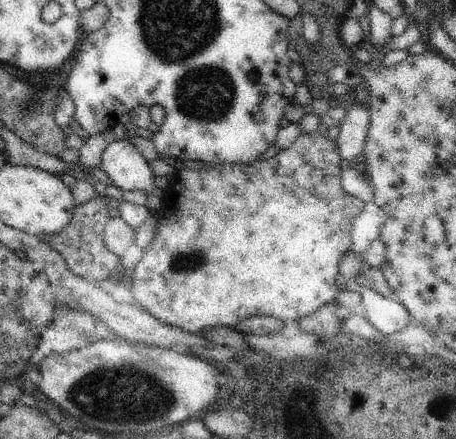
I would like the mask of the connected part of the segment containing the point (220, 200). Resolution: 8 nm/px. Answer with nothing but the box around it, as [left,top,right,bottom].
[130,133,365,334]

